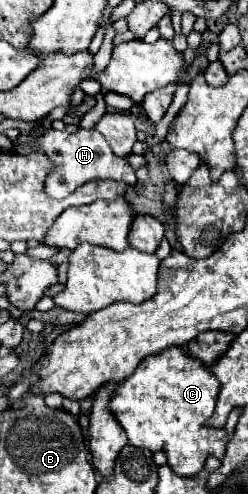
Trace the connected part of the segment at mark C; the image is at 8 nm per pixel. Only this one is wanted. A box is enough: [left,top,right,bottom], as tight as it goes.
[110,347,226,477]

